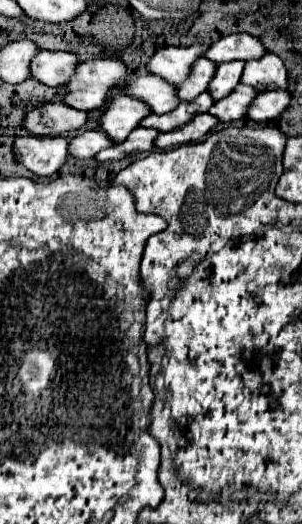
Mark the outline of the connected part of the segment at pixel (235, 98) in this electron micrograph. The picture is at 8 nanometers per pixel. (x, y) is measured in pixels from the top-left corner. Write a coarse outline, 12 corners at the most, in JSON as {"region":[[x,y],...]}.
{"region":[[237,85],[207,113],[223,123],[237,121],[255,89]]}

